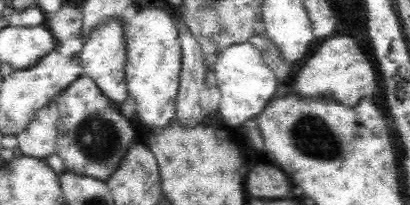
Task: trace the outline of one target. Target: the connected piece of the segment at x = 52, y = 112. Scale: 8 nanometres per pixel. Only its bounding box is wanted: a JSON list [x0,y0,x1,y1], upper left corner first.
[17,100,60,158]

